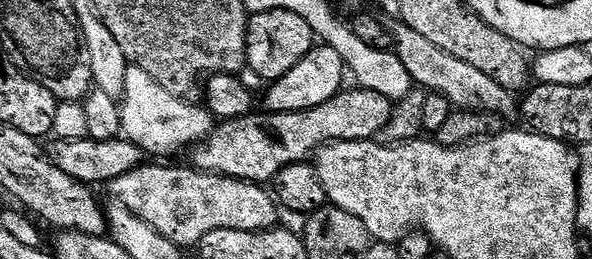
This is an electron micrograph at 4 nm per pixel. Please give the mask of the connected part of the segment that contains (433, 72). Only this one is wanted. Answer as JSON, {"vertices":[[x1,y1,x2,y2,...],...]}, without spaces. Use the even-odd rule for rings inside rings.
{"vertices":[[402,22,390,25,389,31,393,41,393,51,401,58,405,70,409,70,412,85,418,86,428,93,439,93,448,100,451,106,468,112,486,112,498,114,500,117,516,115,516,93,505,90,505,86,497,86,489,74,477,70,477,66,469,66,469,62,461,62,461,58,453,58,453,54,445,54,441,46,433,46,417,30,409,30]]}

